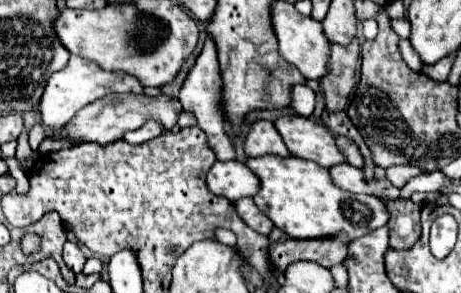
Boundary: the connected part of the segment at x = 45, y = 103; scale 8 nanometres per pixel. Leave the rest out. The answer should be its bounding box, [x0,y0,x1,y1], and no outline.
[38,55,142,133]

